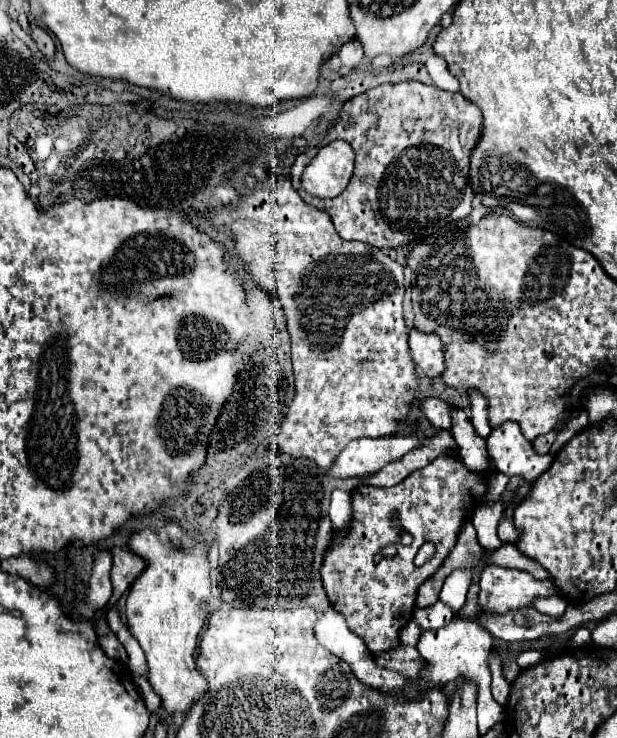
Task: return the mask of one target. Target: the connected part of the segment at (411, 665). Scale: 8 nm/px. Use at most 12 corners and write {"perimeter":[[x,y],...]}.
{"perimeter":[[415,647],[379,656],[381,666],[405,672],[411,680],[425,667]]}

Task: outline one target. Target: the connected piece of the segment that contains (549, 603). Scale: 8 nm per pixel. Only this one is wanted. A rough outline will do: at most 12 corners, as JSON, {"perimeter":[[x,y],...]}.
{"perimeter":[[557,594],[535,598],[533,606],[541,614],[563,616],[565,600]]}

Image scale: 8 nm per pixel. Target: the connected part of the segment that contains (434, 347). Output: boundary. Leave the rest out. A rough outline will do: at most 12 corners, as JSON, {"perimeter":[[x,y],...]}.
{"perimeter":[[411,330],[409,348],[421,374],[445,372],[443,342]]}

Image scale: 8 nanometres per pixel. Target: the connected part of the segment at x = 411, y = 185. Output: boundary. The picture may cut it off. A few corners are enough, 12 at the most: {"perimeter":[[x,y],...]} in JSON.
{"perimeter":[[383,84],[325,140],[347,188],[309,196],[343,240],[397,248],[469,216],[481,110]]}

